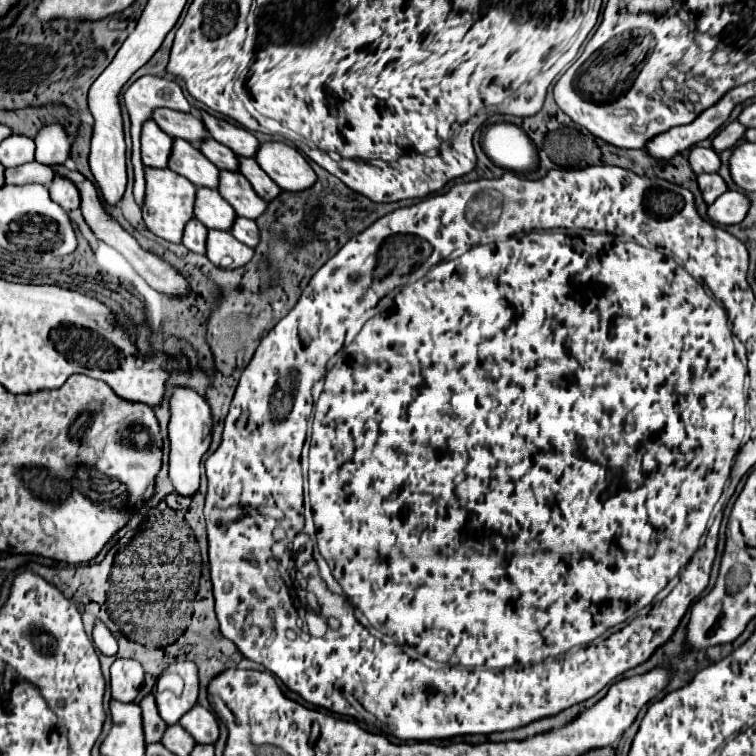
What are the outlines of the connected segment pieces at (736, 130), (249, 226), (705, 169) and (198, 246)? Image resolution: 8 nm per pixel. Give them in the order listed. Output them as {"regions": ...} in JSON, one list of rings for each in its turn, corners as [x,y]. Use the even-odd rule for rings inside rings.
{"regions":[[[[738,121],[728,123],[728,125],[722,127],[722,131],[712,139],[712,149],[714,149],[716,153],[722,153],[724,149],[730,149],[730,147],[742,137],[744,131],[746,131],[746,127],[744,127],[744,125],[738,125]]],[[[236,217],[232,223],[230,233],[244,245],[248,247],[256,247],[258,243],[258,227],[254,219],[246,219],[246,217]]],[[[694,147],[690,151],[688,161],[690,161],[690,167],[692,167],[692,171],[696,175],[700,175],[700,173],[714,173],[714,171],[720,169],[720,157],[708,147]]],[[[190,219],[184,227],[182,243],[194,253],[206,253],[206,227],[198,219]]]]}

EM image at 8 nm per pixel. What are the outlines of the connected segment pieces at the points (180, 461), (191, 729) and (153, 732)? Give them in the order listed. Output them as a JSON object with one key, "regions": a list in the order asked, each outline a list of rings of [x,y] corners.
{"regions":[[[[176,385],[170,397],[170,423],[168,423],[168,439],[170,439],[168,465],[176,493],[180,495],[196,493],[200,485],[200,461],[210,447],[210,433],[212,433],[212,417],[204,397],[196,393],[192,387]]],[[[194,705],[188,713],[184,713],[178,725],[182,725],[194,737],[196,743],[214,743],[218,739],[216,717],[200,705]]],[[[146,695],[140,701],[140,709],[142,709],[142,729],[144,729],[146,743],[160,741],[160,737],[162,737],[162,733],[166,729],[166,723],[158,717],[158,711],[156,711],[156,705],[154,705],[154,697]]]]}

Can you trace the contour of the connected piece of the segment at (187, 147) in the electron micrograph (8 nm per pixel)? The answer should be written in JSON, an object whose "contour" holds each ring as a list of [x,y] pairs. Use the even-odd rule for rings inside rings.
{"contour":[[[172,139],[172,153],[168,161],[168,169],[174,173],[186,177],[196,187],[218,187],[218,167],[210,163],[200,149],[196,149],[192,143],[184,139]]]}

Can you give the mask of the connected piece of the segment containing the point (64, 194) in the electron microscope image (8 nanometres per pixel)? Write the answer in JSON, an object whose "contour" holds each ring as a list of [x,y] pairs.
{"contour":[[[56,175],[52,179],[52,187],[50,187],[50,199],[54,203],[58,203],[64,211],[74,211],[80,207],[80,195],[78,189],[74,187],[72,181],[68,181],[66,177]]]}

